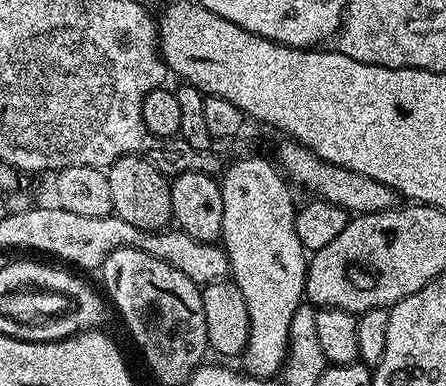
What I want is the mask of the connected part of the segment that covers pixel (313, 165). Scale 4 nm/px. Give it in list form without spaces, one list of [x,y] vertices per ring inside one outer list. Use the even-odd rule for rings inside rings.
[[[284,141],[284,144],[276,151],[276,159],[275,162],[278,164],[279,170],[297,188],[299,188],[298,186],[305,187],[310,193],[309,196],[325,199],[328,203],[338,205],[343,211],[349,212],[353,216],[382,213],[397,206],[398,196],[396,192],[386,185],[382,185],[382,181],[374,181],[374,177],[366,177],[366,173],[354,173],[345,167],[327,163],[301,143]]]

